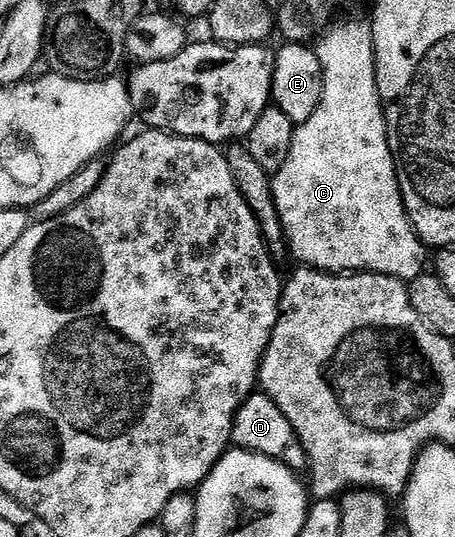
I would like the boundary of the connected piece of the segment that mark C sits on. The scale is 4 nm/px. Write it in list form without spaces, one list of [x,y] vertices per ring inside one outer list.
[[[366,19],[347,20],[344,24],[338,24],[336,23],[334,26],[326,29],[317,40],[319,61],[323,63],[323,93],[321,94],[321,102],[317,106],[313,118],[309,118],[309,122],[296,127],[293,146],[289,150],[289,158],[285,158],[285,166],[281,166],[281,170],[274,173],[271,182],[271,189],[275,195],[275,205],[283,226],[283,234],[290,255],[292,257],[296,256],[299,259],[298,263],[300,265],[332,274],[376,272],[377,274],[392,276],[404,282],[410,282],[424,275],[425,268],[423,268],[423,263],[427,260],[428,249],[423,241],[419,239],[415,228],[411,224],[411,219],[407,216],[407,208],[403,204],[403,195],[399,189],[395,159],[391,153],[389,138],[387,137],[387,123],[383,117],[383,103],[379,101],[379,91],[377,90],[375,43],[373,42],[371,25]]]

